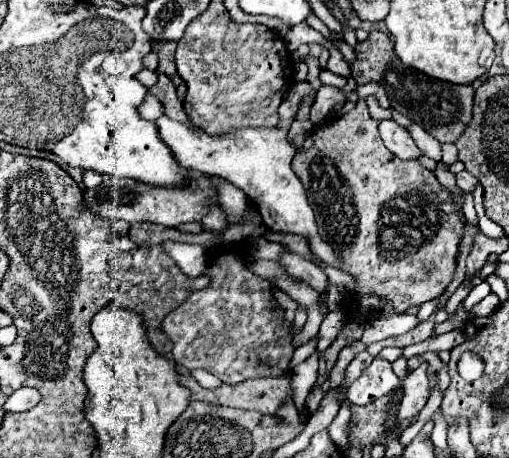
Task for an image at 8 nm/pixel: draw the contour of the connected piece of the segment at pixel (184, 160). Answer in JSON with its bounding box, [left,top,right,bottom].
[155,115,341,269]

